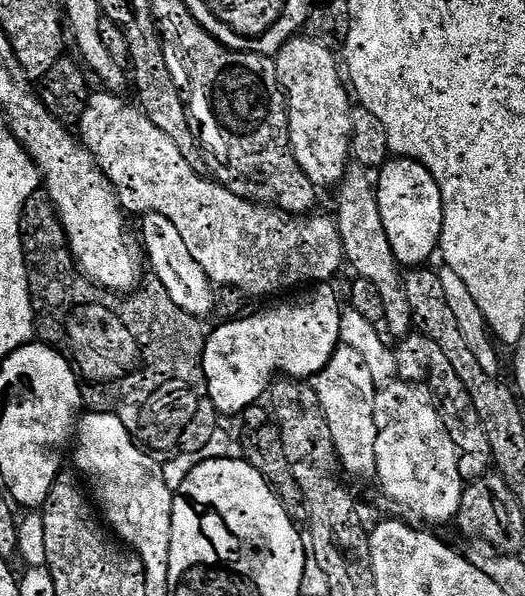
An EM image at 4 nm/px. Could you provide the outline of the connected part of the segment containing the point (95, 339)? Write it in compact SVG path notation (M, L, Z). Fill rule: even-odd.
M38 191L28 200L24 208L24 214L20 220L20 235L24 242L24 255L28 262L28 286L32 289L32 310L36 314L36 330L39 340L52 346L58 353L63 353L72 363L73 369L76 371L77 378L82 387L96 387L98 389L98 408L95 412L104 413L104 405L106 405L106 387L104 383L114 383L116 379L126 379L126 397L120 397L126 401L124 411L119 413L118 419L122 419L122 423L126 423L126 427L132 433L132 438L136 444L151 451L153 454L160 453L184 453L188 449L190 441L208 441L216 433L216 420L218 414L214 403L208 394L208 384L206 383L206 375L204 374L204 342L206 340L206 329L203 329L201 318L190 315L186 311L182 311L182 307L178 307L178 303L174 303L174 299L170 299L170 295L166 291L166 287L161 281L155 279L149 280L148 286L137 288L135 291L129 292L127 295L121 296L119 292L105 289L103 286L89 281L83 273L80 272L76 258L72 256L72 250L68 248L68 238L64 236L64 226L60 223L60 217L56 213L56 206L52 204L52 200L47 192Z

